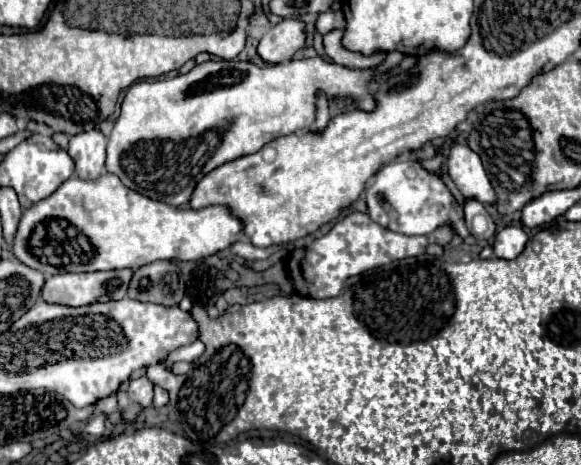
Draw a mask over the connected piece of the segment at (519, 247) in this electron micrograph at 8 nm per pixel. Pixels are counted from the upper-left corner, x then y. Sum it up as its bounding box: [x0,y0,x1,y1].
[494,226,528,260]

